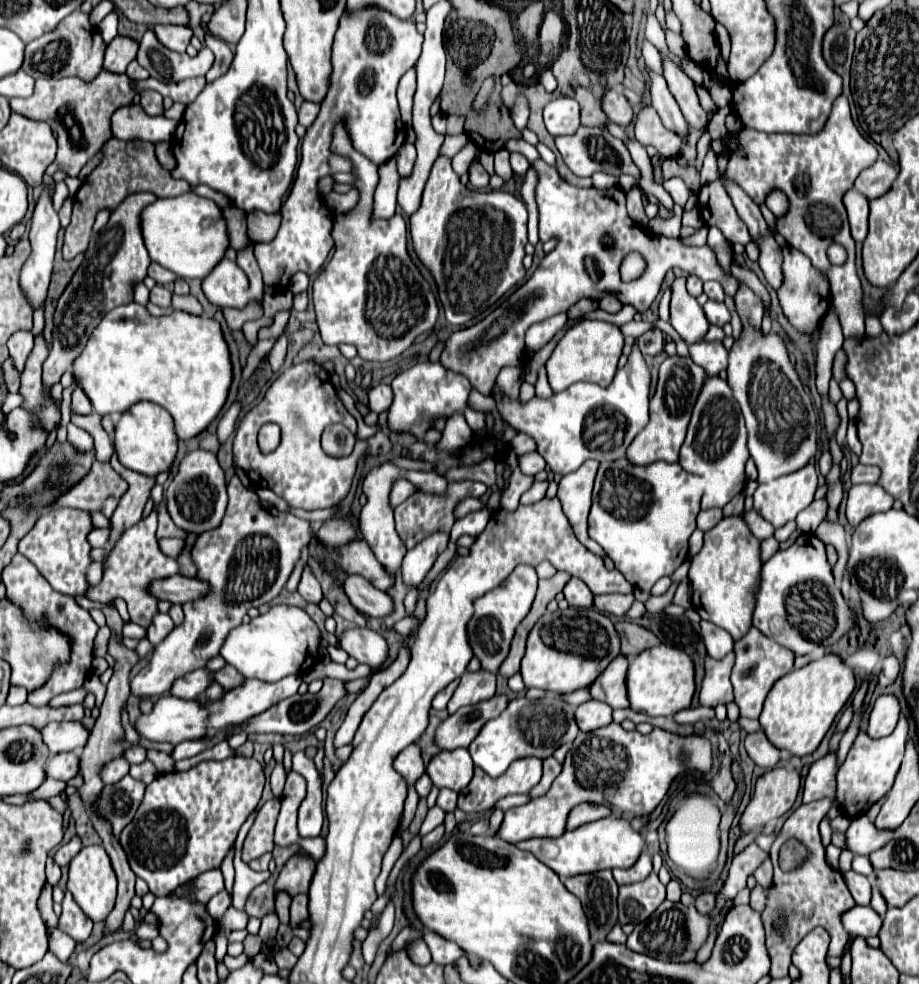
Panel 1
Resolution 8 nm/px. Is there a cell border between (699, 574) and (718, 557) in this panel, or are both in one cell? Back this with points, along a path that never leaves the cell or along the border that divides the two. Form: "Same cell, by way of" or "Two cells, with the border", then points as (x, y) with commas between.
Same cell, by way of (708, 563)

